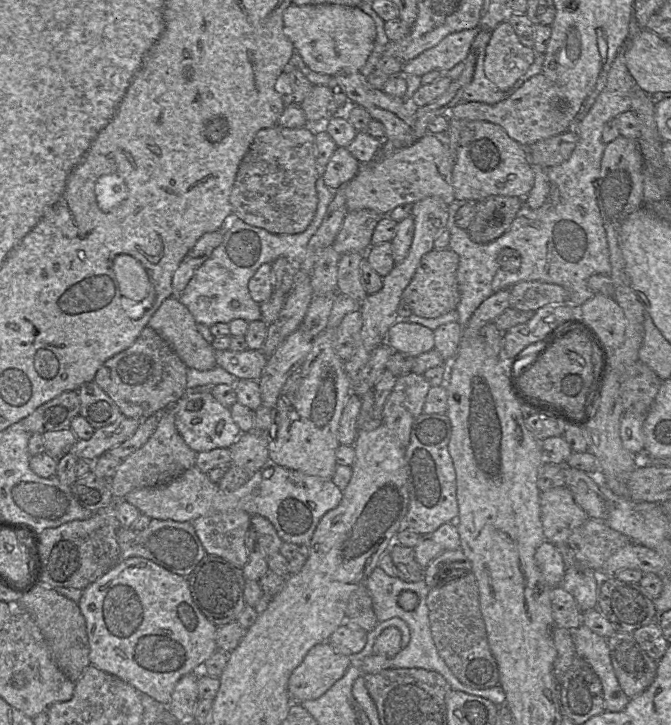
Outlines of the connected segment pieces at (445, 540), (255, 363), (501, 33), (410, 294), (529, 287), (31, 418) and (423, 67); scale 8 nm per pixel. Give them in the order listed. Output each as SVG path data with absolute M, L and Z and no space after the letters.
M453 522L442 524L432 533L420 535L414 546L414 556L418 564L425 569L428 564L448 550L459 549L461 540L457 526Z
M229 349L215 351L216 364L238 379L256 380L260 378L267 362L262 351L245 350L233 352Z
M505 19L492 31L486 46L484 73L500 90L509 90L527 72L535 58L535 50L521 43Z
M450 248L433 249L424 254L416 271L404 289L401 300L411 309L412 313L422 318L437 318L455 310L460 300L456 280L458 255Z
M522 281L509 289L509 307L536 311L550 303L564 303L568 293L560 285L539 281Z
M65 391L39 406L20 422L29 433L70 429L71 420L79 415L80 399L77 391Z
M467 29L447 35L435 46L403 63L401 72L423 76L433 70L449 71L467 58L479 29Z

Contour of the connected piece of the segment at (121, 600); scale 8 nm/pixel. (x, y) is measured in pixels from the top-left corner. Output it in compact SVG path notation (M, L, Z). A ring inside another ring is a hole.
M146 558L120 560L83 590L78 605L86 621L90 664L117 676L164 705L169 705L179 679L199 672L203 663L218 649L215 640L217 627L193 602L187 579Z

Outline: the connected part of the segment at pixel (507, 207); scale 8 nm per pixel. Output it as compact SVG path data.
M502 195L475 202L475 215L466 229L470 239L485 244L500 237L508 230L522 204L522 198Z

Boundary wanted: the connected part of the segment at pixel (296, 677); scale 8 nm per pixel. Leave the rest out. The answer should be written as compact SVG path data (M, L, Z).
M328 641L313 646L289 677L288 693L291 701L301 703L319 698L345 674L351 663L349 656L335 652Z

